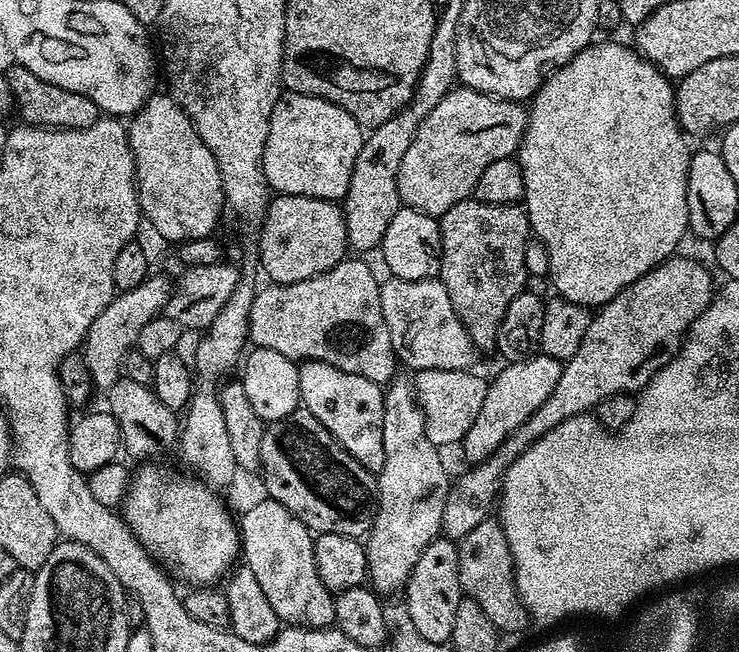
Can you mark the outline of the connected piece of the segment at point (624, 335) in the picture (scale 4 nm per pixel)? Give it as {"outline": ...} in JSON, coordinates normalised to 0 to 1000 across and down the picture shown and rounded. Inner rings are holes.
{"outline":[[[911,390],[904,397],[897,399],[890,408],[885,408],[874,420],[869,420],[869,426],[863,426],[853,439],[847,439],[839,446],[831,459],[820,468],[816,468],[797,489],[793,500],[793,518],[788,518],[788,531],[782,531],[782,543],[777,543],[777,549],[771,549],[763,558],[760,567],[760,580],[755,580],[755,592],[750,592],[750,604],[744,604],[744,610],[739,610],[739,617],[733,617],[733,623],[728,623],[728,629],[723,629],[723,635],[717,635],[717,641],[712,641],[712,647],[706,647],[706,653],[701,653],[701,660],[696,660],[696,666],[690,672],[685,672],[685,678],[679,678],[679,684],[674,684],[674,690],[668,690],[668,696],[663,696],[650,712],[629,716],[629,724],[622,732],[610,738],[606,756],[604,758],[604,776],[598,776],[598,807],[595,808],[597,817],[608,828],[622,830],[631,825],[631,819],[636,819],[636,813],[641,813],[641,807],[647,807],[655,798],[662,796],[667,790],[668,775],[673,771],[677,752],[682,747],[682,730],[690,721],[690,715],[696,715],[698,704],[708,696],[713,687],[721,681],[728,672],[733,672],[744,660],[750,660],[752,653],[760,647],[766,647],[778,638],[789,638],[800,633],[808,623],[809,617],[815,617],[820,610],[831,604],[861,604],[865,603],[877,587],[888,578],[890,567],[896,567],[908,555],[911,549],[920,541],[920,529],[926,526],[931,509],[936,503],[938,494],[950,482],[950,475],[963,459],[966,452],[966,434],[963,436],[963,423],[946,405],[942,399],[935,399],[931,393],[920,393],[922,390]]]}

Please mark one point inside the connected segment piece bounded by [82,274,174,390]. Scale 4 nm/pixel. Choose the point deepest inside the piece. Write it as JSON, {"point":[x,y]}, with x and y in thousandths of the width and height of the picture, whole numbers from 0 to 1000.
{"point":[154,512]}

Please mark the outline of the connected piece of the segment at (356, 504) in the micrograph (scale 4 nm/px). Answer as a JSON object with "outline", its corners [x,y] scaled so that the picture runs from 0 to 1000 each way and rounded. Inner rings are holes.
{"outline":[[[407,623],[398,627],[392,635],[387,635],[387,641],[369,644],[359,655],[357,664],[355,666],[355,696],[352,698],[350,722],[355,725],[356,753],[361,756],[367,765],[375,767],[382,776],[387,776],[387,782],[392,782],[398,787],[415,810],[422,811],[424,817],[445,816],[447,819],[468,819],[470,822],[487,825],[503,814],[503,805],[509,801],[509,784],[514,775],[514,744],[510,732],[501,721],[495,721],[495,715],[486,712],[486,709],[456,678],[452,672],[452,666],[447,666],[447,660],[441,660],[441,653],[436,653],[436,647],[430,647],[430,641],[425,641],[425,635],[419,635],[411,624]]]}

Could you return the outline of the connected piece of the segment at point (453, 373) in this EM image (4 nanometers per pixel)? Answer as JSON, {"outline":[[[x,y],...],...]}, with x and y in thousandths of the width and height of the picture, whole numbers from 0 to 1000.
{"outline":[[[571,566],[560,577],[563,615],[576,647],[576,672],[593,684],[601,681],[621,683],[629,666],[641,653],[641,641],[647,641],[647,627],[658,612],[660,583],[643,577],[643,569]]]}

